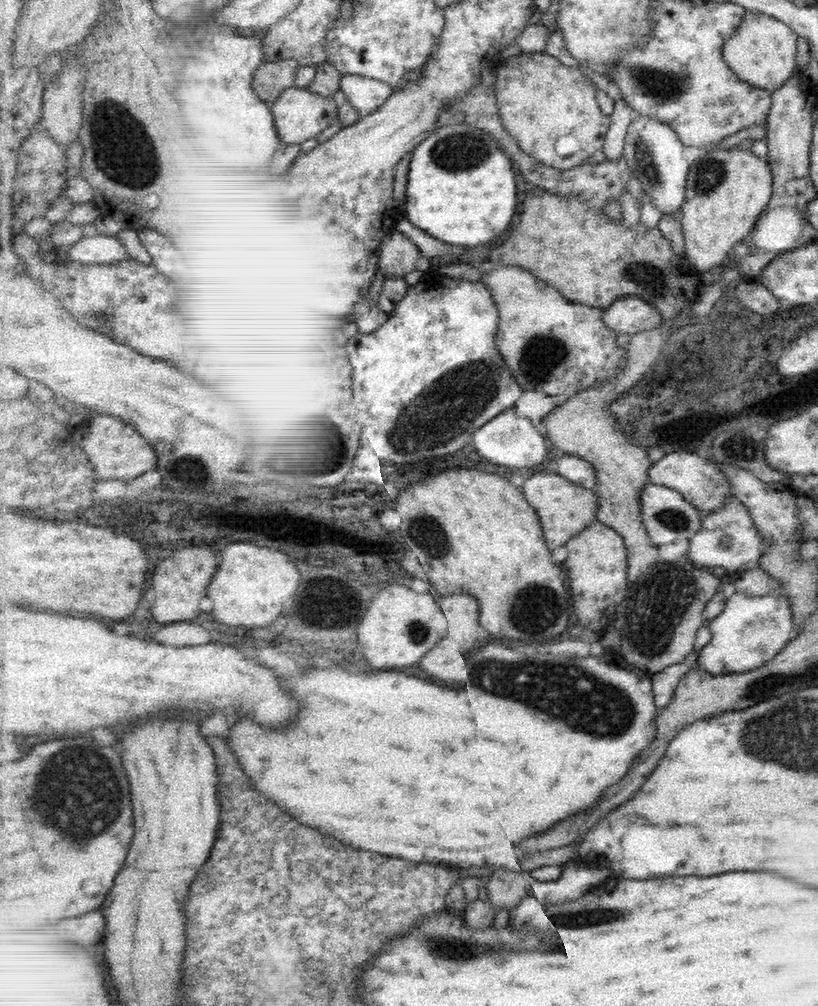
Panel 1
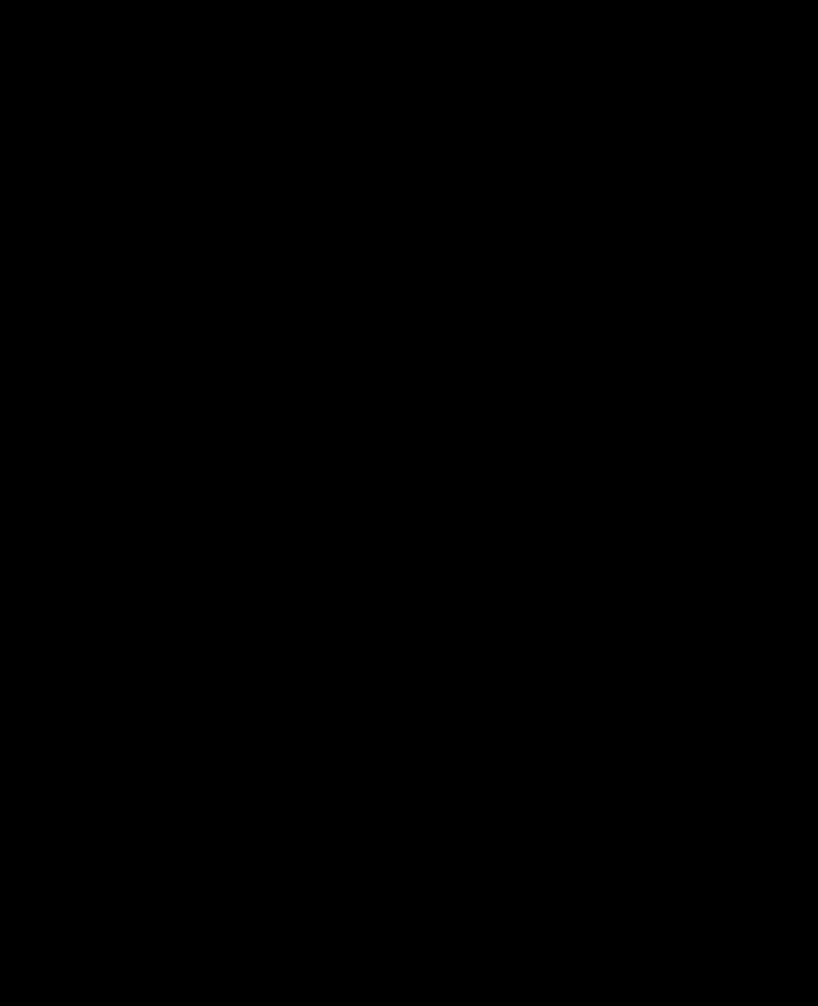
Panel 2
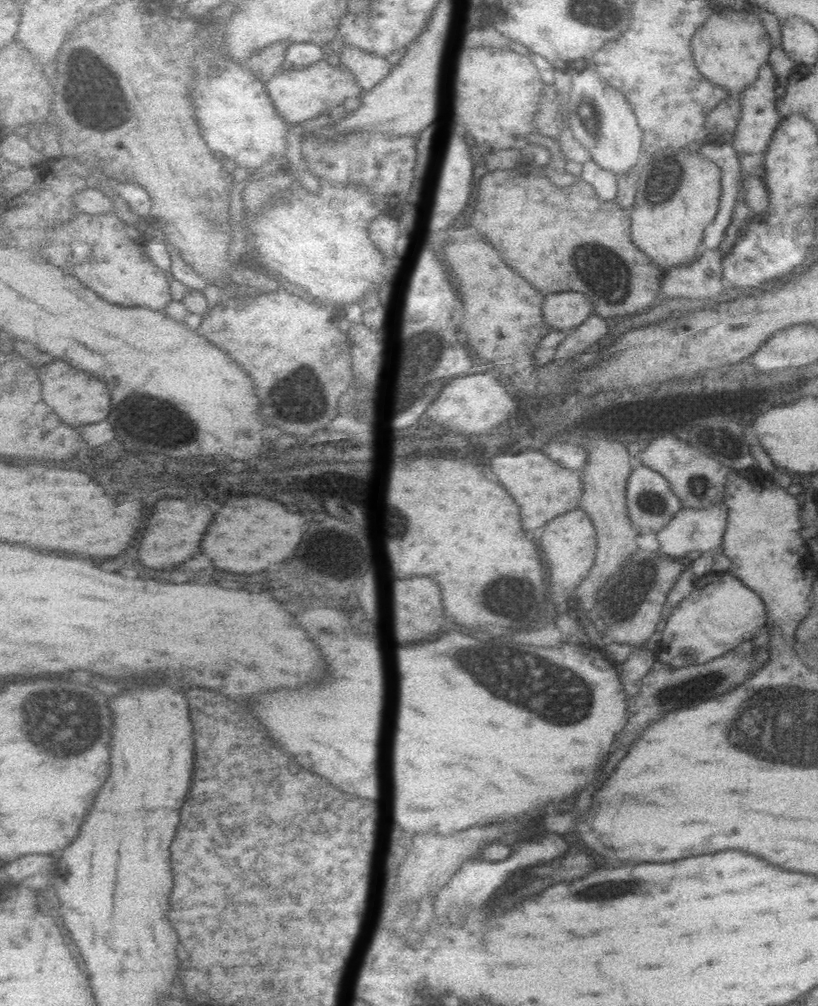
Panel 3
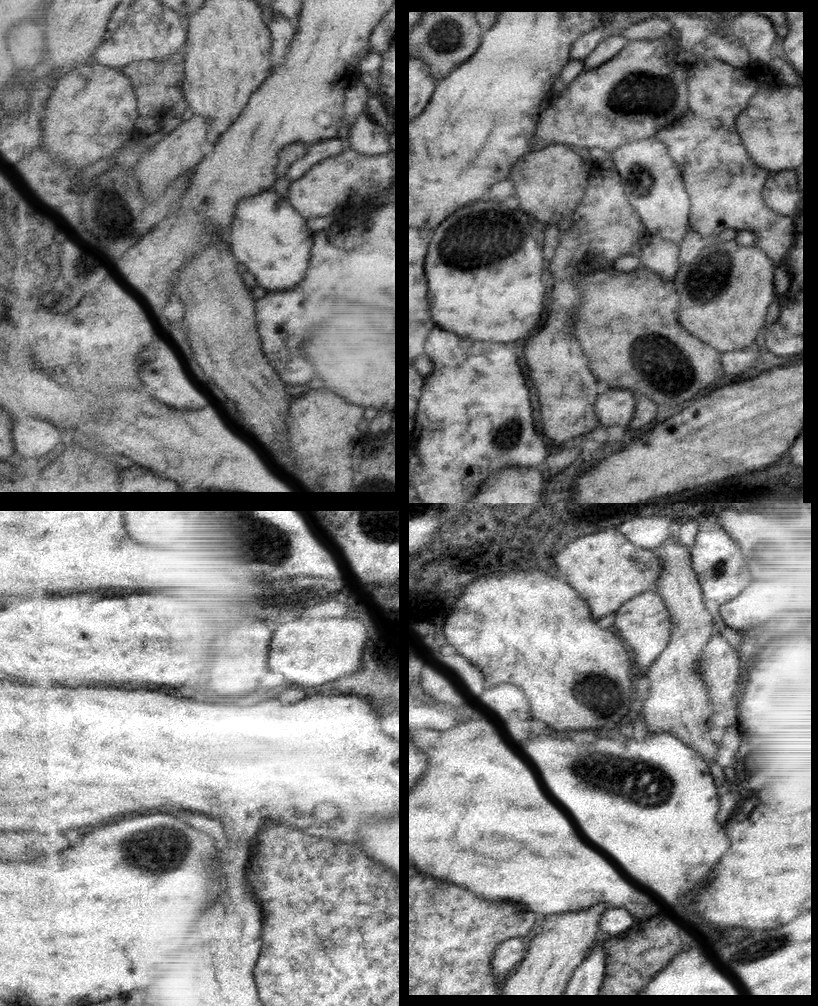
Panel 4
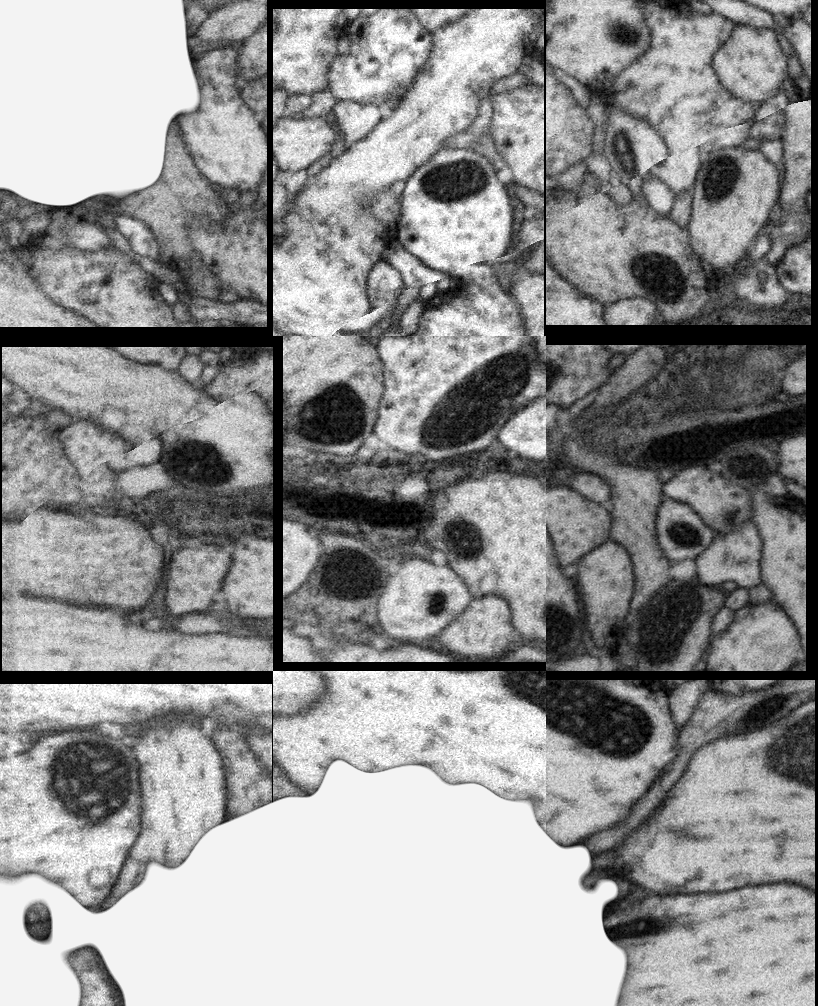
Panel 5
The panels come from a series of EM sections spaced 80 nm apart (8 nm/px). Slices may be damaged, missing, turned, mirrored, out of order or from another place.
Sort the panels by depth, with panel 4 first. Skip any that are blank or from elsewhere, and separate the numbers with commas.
4, 3, 5, 1

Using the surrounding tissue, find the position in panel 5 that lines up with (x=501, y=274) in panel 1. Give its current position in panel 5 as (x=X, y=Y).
(x=519, y=289)

